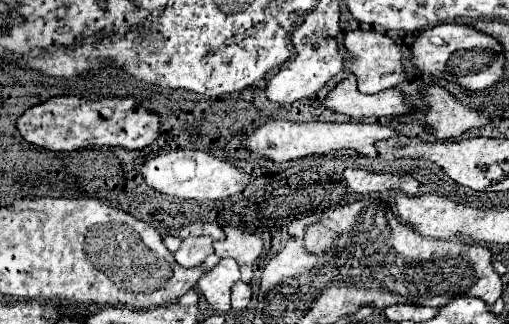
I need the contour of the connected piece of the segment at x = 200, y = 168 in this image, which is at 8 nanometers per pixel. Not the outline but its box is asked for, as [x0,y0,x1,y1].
[140,150,250,200]

